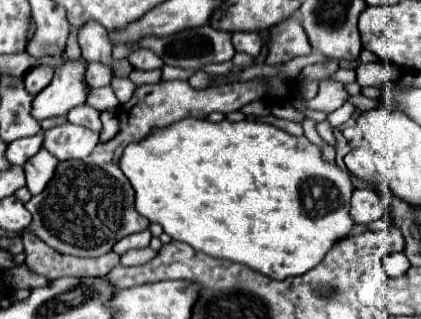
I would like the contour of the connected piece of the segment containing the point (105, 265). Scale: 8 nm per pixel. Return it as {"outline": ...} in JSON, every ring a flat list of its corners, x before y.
{"outline":[[33,231,23,233,23,245,27,253,25,265,49,279,61,277,101,277,107,275,115,265,119,265,119,255,109,251,101,257,73,257,63,255,51,249,45,241,41,241]]}

